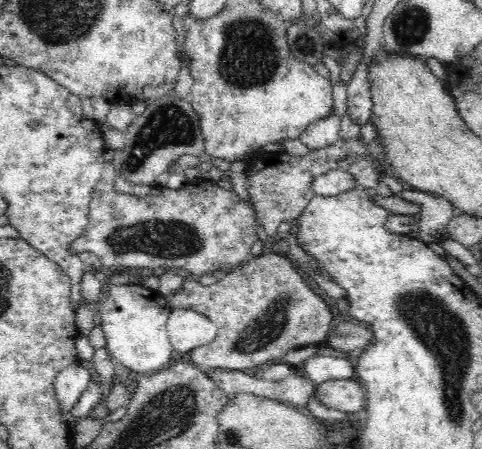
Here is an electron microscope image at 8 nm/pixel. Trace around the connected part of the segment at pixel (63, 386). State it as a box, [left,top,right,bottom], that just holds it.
[54,360,91,411]

